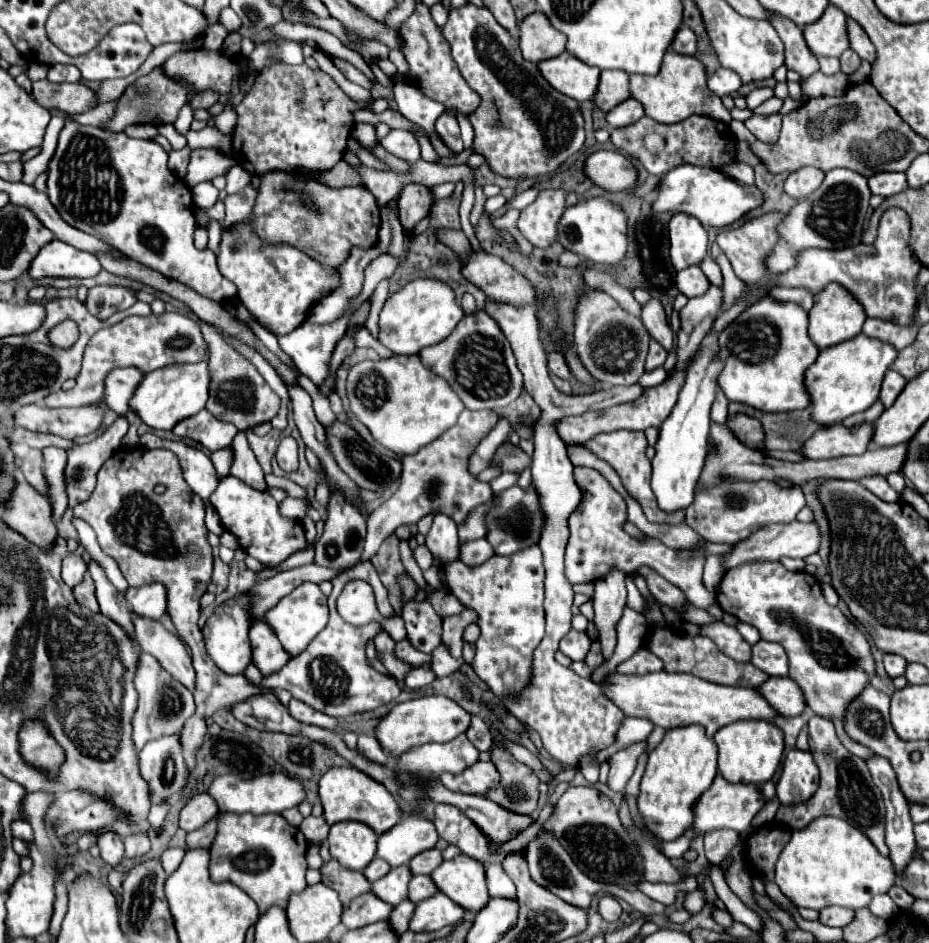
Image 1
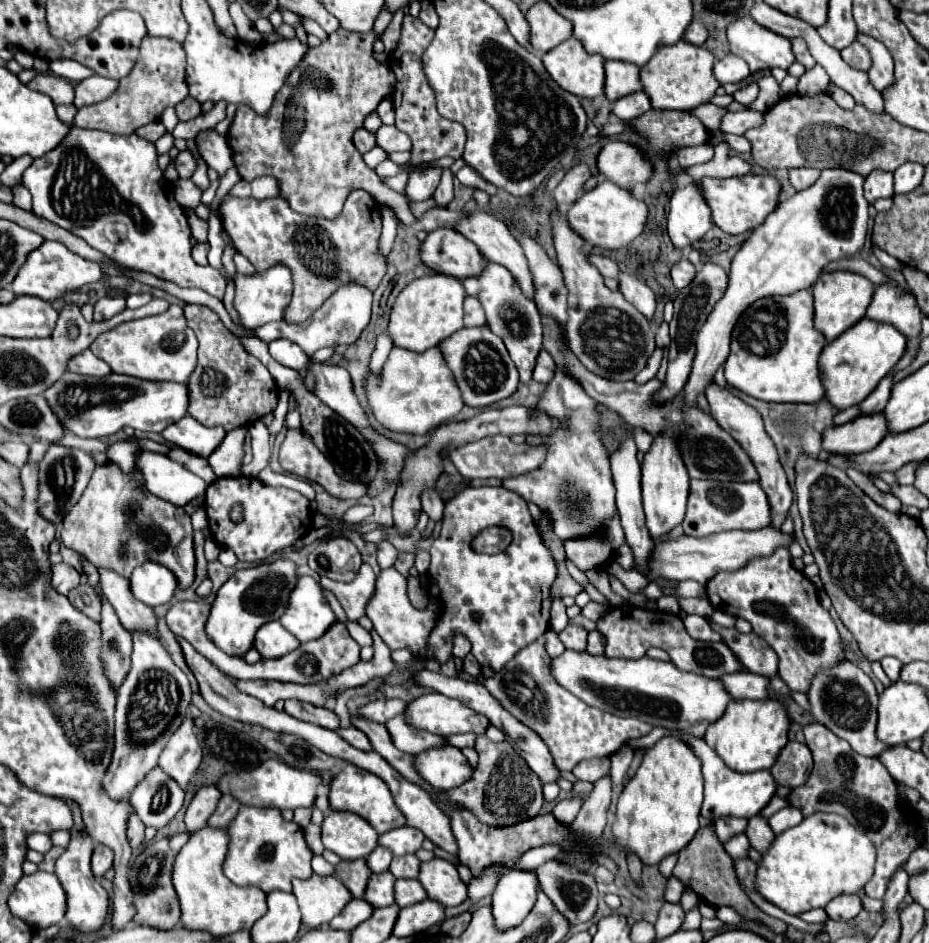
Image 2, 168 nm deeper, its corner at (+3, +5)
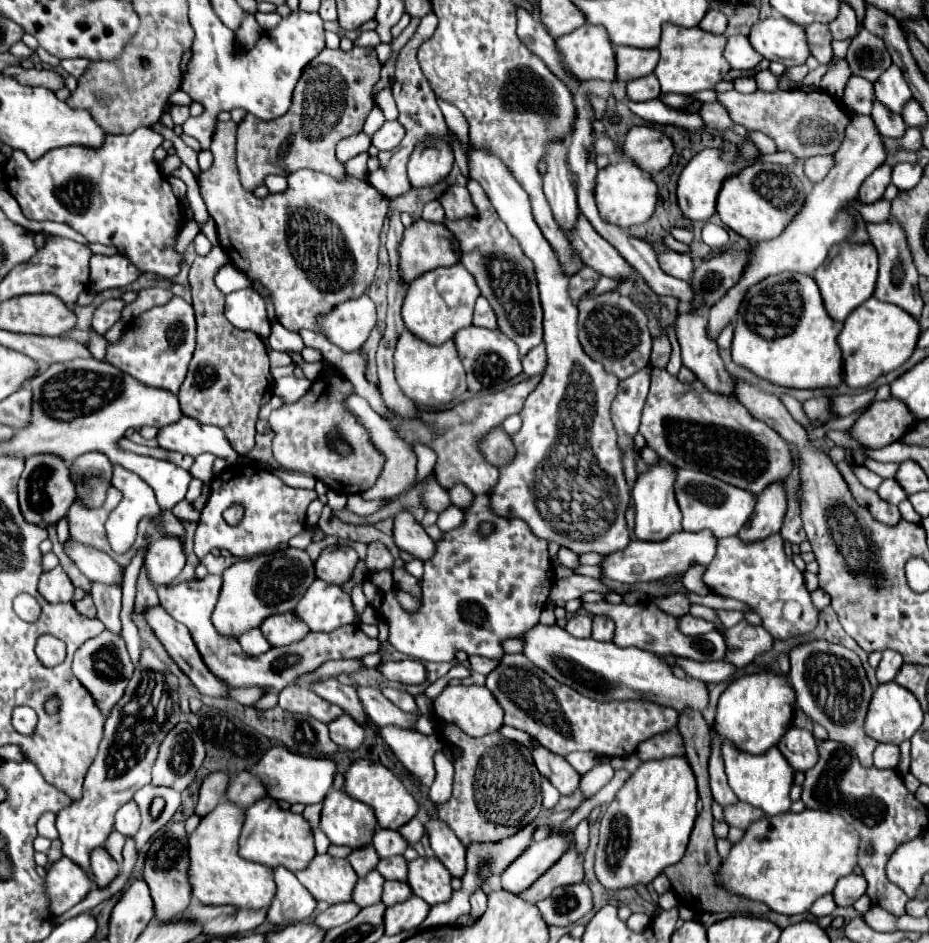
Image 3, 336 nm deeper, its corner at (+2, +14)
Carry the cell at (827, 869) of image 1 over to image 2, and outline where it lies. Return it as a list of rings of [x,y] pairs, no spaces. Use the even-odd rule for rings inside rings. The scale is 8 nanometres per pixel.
[[[811,814],[803,818],[803,822],[795,828],[789,828],[775,836],[769,850],[761,854],[761,862],[757,864],[755,874],[755,888],[757,892],[771,902],[773,906],[781,908],[787,914],[803,914],[813,908],[825,908],[839,894],[855,894],[859,892],[867,880],[871,878],[875,866],[875,846],[867,840],[859,830],[855,830],[843,816],[839,814]]]

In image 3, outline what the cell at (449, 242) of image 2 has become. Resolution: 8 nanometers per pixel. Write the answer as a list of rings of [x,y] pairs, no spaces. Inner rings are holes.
[[[416,219],[414,225],[404,231],[400,245],[400,267],[406,279],[404,287],[430,269],[450,267],[458,261],[460,253],[456,253],[456,239],[444,223]]]

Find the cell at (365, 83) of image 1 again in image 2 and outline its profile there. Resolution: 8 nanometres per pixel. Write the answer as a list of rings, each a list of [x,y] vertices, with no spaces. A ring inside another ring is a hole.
[[[304,16],[301,17],[303,28],[307,34],[315,35],[321,41],[324,41],[328,38],[328,34],[315,21]]]

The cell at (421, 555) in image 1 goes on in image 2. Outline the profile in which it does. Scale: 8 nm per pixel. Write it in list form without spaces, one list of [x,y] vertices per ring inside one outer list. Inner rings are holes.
[[[399,554],[397,562],[395,562],[395,570],[397,570],[399,574],[403,574],[405,578],[409,578],[409,570],[411,570],[411,566],[413,566],[413,560],[415,560],[413,554]]]

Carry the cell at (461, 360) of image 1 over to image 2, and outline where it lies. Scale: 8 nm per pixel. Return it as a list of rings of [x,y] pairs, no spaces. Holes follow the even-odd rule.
[[[487,326],[463,328],[455,336],[447,338],[447,342],[439,346],[439,350],[443,350],[443,356],[447,358],[447,364],[455,376],[455,382],[467,406],[489,406],[511,396],[519,386],[519,372],[513,360],[509,358],[503,340],[495,336]]]

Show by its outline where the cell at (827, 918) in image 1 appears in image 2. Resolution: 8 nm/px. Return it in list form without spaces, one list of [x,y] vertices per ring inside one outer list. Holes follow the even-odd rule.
[[[839,894],[825,906],[831,920],[843,920],[843,922],[853,920],[861,912],[861,908],[863,906],[859,894]]]

